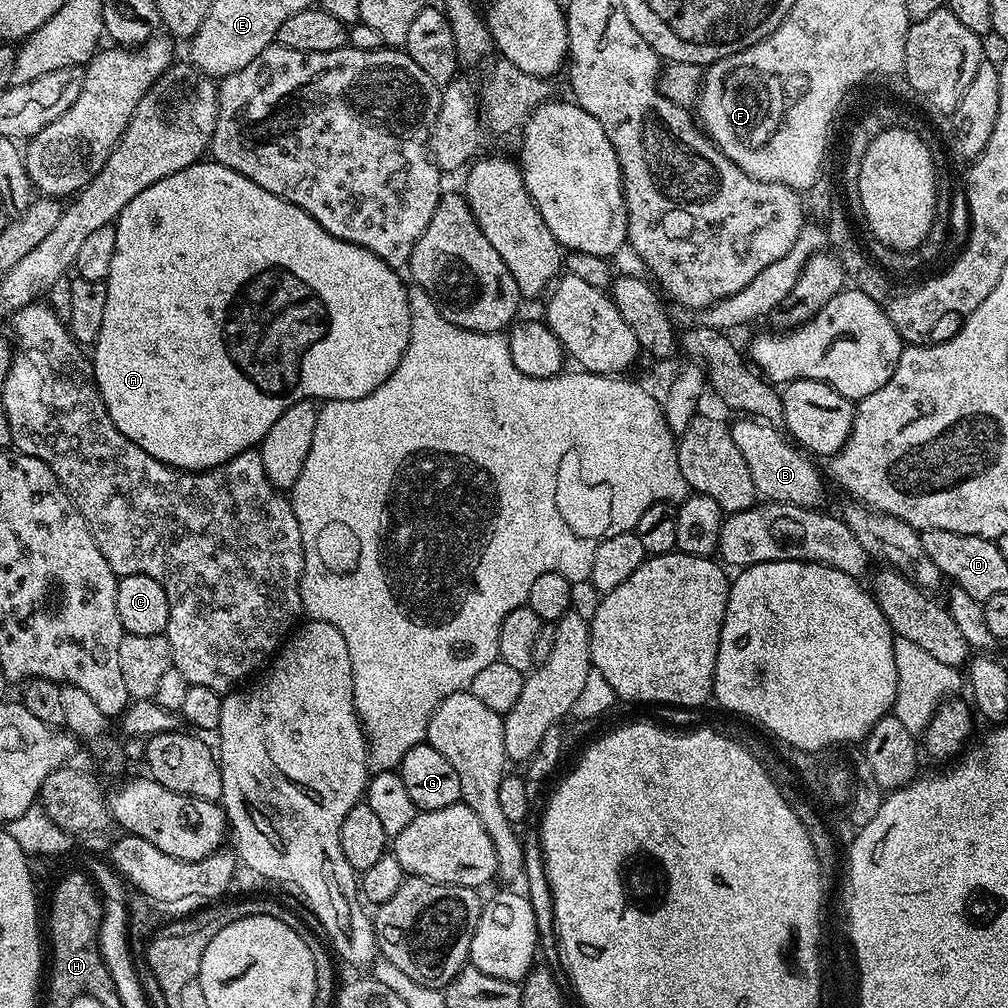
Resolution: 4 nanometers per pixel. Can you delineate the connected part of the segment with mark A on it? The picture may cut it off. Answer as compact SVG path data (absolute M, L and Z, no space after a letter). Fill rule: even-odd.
M215 162L191 164L186 166L186 170L178 170L166 178L154 182L154 186L146 186L146 190L142 190L142 194L135 196L120 211L120 215L114 221L114 227L116 237L114 238L114 258L110 262L110 274L106 281L108 285L106 311L102 313L102 330L98 330L98 338L90 352L92 373L96 379L96 389L100 391L100 397L114 426L118 426L118 430L122 430L122 434L126 434L126 438L130 438L130 442L142 446L142 450L146 450L146 454L158 458L158 462L168 464L174 469L186 472L206 472L209 468L217 468L218 465L232 460L238 454L255 449L270 430L270 426L274 426L274 422L278 422L278 418L282 418L284 411L303 400L327 402L366 398L366 394L378 390L378 386L382 386L382 382L386 382L386 378L390 378L390 374L394 374L398 362L402 362L402 354L406 354L406 346L410 342L410 310L408 309L408 288L400 281L401 273L397 269L391 268L386 262L382 262L382 258L378 258L378 254L357 244L346 242L342 238L334 238L329 232L322 230L322 226L318 226L318 222L314 222L314 218L310 218L310 214L306 214L306 210L294 206L288 200L278 198L278 194L270 194L270 190L262 190L262 186L258 186L258 182L250 182L250 178L246 178L226 166Z

